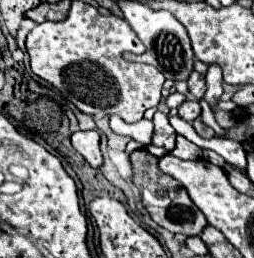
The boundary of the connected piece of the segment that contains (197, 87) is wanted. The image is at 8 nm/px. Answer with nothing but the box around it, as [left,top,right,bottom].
[188,73,206,99]

